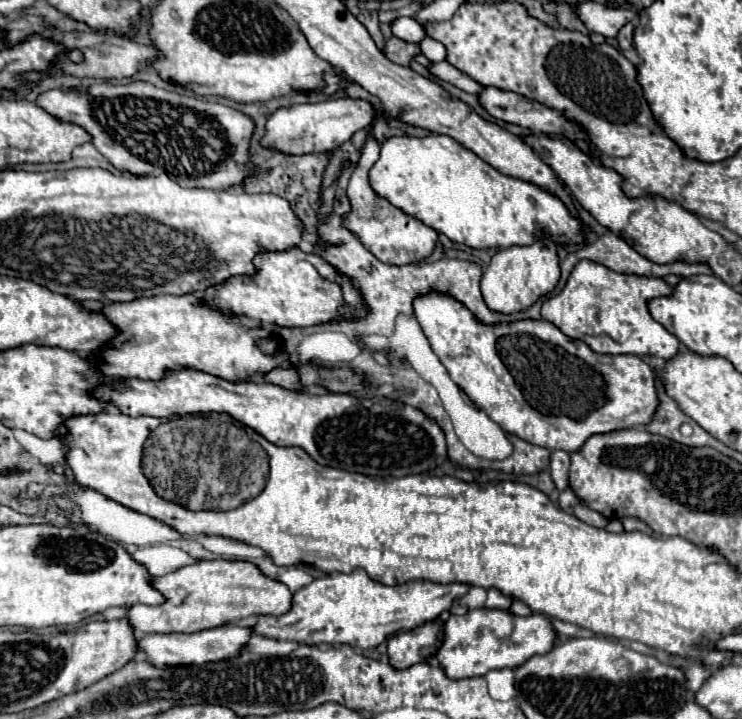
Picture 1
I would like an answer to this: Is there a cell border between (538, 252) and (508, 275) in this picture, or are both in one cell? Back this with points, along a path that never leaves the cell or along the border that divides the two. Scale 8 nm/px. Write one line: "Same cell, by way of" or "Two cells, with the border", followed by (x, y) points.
Same cell, by way of (520, 257), (511, 273)

